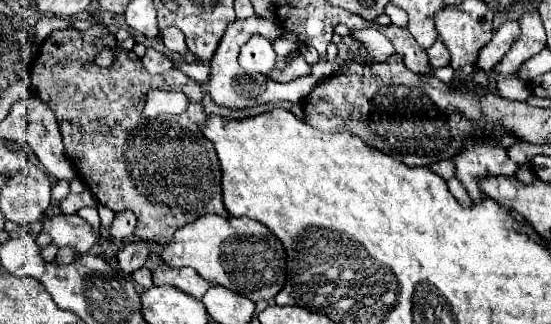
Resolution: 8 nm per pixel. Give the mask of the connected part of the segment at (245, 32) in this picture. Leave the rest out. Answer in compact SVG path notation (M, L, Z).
M250 17L246 21L236 21L236 23L232 23L232 27L228 27L228 31L224 33L224 39L220 41L216 55L210 61L210 75L208 75L208 81L206 81L210 97L220 107L236 111L236 109L248 109L248 107L254 107L254 105L268 105L268 103L282 103L282 101L290 101L290 103L304 101L306 95L314 89L314 85L318 85L322 79L328 79L328 75L334 69L334 65L318 63L318 65L314 65L312 75L294 79L290 83L278 83L278 81L272 81L266 75L254 75L254 81L250 81L250 77L246 77L244 69L238 67L238 47L242 47L252 35L262 35L262 37L272 41L272 39L280 37L280 23L276 23L274 19Z

